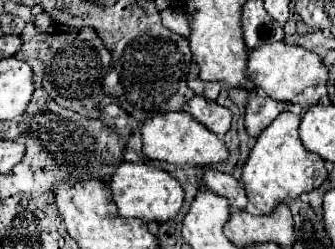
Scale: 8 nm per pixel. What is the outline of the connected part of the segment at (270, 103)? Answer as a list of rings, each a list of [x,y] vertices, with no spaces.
[[[251,97],[247,111],[245,111],[245,131],[249,137],[257,137],[265,127],[269,127],[275,117],[283,111],[283,107],[289,107],[289,103],[273,101],[271,97]]]

